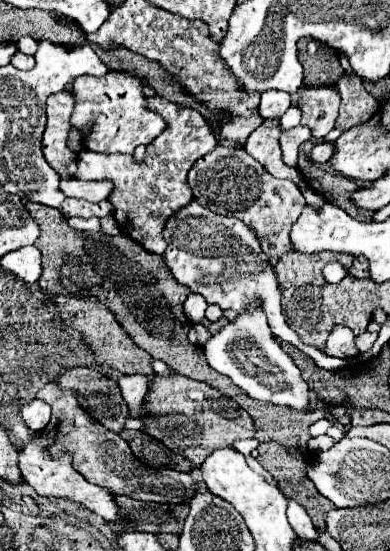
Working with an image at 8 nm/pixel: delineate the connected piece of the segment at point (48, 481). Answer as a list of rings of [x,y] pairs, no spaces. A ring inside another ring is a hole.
[[[39,436],[37,440],[33,440],[31,444],[27,444],[23,450],[19,450],[19,470],[21,476],[41,494],[41,496],[49,496],[49,498],[71,498],[75,502],[79,502],[81,506],[97,512],[103,520],[115,524],[121,532],[137,532],[137,524],[133,520],[127,520],[127,516],[123,516],[121,508],[115,502],[115,494],[105,488],[105,486],[97,486],[91,484],[89,480],[85,480],[83,474],[79,474],[72,466],[71,456],[63,454],[59,458],[45,458],[45,450],[47,450],[49,440]]]

